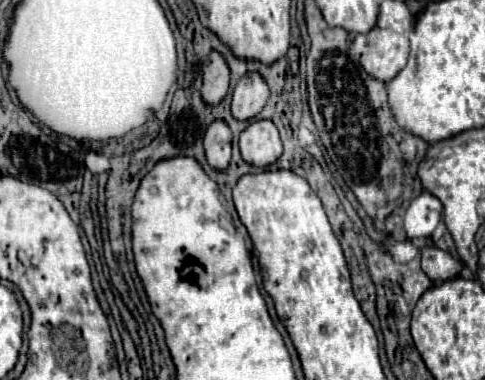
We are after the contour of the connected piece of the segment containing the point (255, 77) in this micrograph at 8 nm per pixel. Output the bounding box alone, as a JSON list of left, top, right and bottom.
[231,72,269,120]

